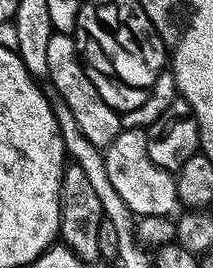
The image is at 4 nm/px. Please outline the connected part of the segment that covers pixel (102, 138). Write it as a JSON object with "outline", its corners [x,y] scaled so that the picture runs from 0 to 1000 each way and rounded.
{"outline":[[[254,116],[239,157],[221,157],[221,231],[211,269],[249,310],[244,332],[268,340],[315,381],[315,396],[371,455],[371,485],[423,522],[451,552],[498,556],[573,493],[568,422],[549,407],[502,396],[465,351],[465,336],[427,306],[413,265],[371,205],[357,146],[329,123]]]}

